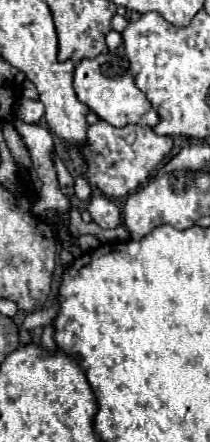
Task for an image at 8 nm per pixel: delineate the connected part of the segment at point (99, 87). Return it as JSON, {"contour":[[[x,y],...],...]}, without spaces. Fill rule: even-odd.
{"contour":[[[110,52],[100,54],[92,60],[84,58],[78,62],[74,70],[74,90],[80,102],[84,102],[100,120],[108,122],[114,128],[124,128],[128,124],[156,126],[160,122],[158,112],[152,108],[148,98],[136,86],[128,60],[118,58]]]}

